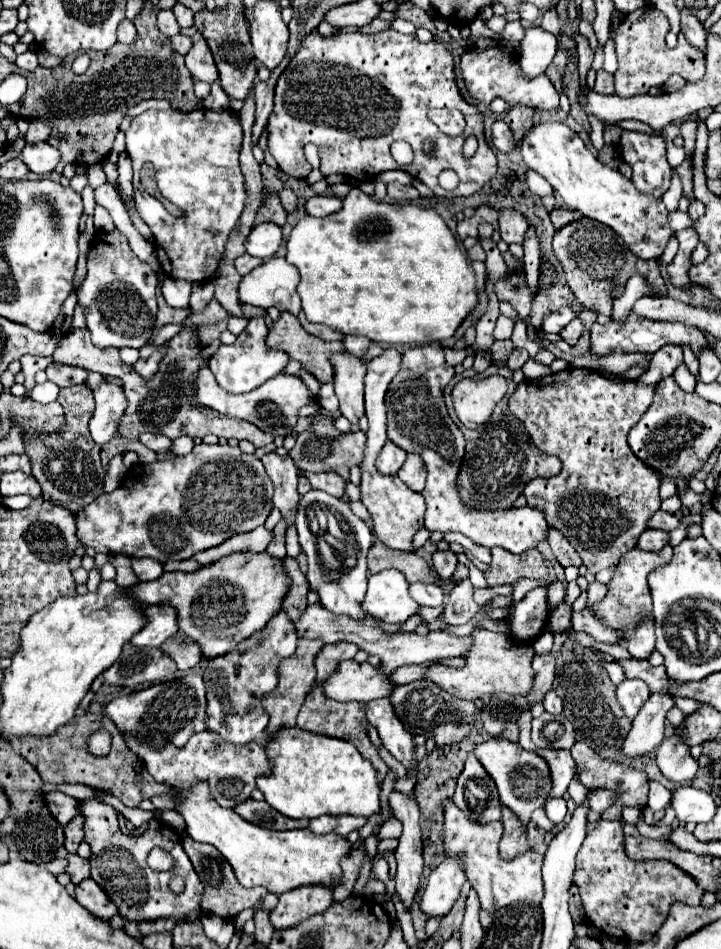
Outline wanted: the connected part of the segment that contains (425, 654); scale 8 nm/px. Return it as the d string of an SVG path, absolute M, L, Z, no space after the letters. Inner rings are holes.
M320 602L308 606L306 612L302 614L302 618L296 622L298 636L302 636L302 638L318 638L326 644L340 642L340 640L356 642L362 650L366 650L368 654L374 654L382 660L380 672L384 672L384 674L392 674L396 668L400 668L404 664L420 664L420 662L432 662L432 660L440 660L440 658L462 656L470 648L468 636L456 638L456 636L442 634L442 632L430 632L426 636L420 636L416 632L402 632L402 630L386 632L382 626L384 626L384 622L376 616L352 620L350 616L338 616L334 612L328 612Z

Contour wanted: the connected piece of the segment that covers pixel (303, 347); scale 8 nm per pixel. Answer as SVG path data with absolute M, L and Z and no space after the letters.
M286 312L280 316L280 320L274 322L272 330L268 332L266 344L270 348L284 350L322 384L334 380L334 368L330 358L334 354L346 354L342 342L324 342L308 334L296 316L288 316Z

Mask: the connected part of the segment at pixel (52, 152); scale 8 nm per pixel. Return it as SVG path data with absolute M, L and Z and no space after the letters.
M46 142L26 144L22 150L22 162L30 172L44 176L56 168L56 164L60 162L60 152L56 152L56 148L48 146Z

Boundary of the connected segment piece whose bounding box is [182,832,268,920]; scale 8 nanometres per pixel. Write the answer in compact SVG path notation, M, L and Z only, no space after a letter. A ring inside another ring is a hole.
M182 832L182 846L190 858L190 862L194 864L194 870L196 874L200 876L202 884L204 884L204 898L202 898L202 910L210 912L210 914L216 914L216 916L222 916L226 920L232 920L238 912L246 910L246 908L254 908L256 902L260 898L264 898L268 892L266 888L244 888L234 872L232 872L232 866L224 860L224 856L220 856L220 852L216 852L216 848L212 848L210 844L200 844L196 840L192 840L186 832Z

